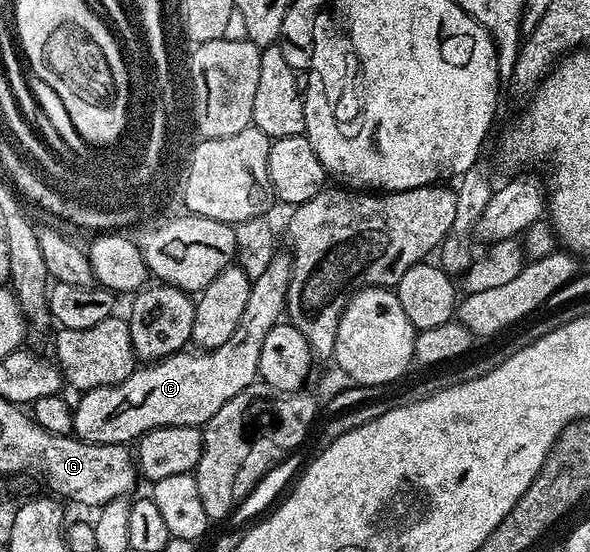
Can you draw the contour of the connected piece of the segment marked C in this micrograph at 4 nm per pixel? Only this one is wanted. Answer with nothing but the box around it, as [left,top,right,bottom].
[72,255,291,444]

